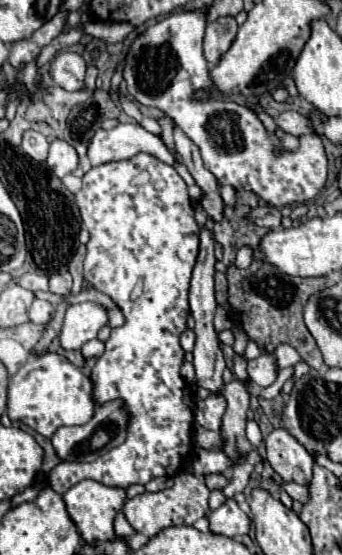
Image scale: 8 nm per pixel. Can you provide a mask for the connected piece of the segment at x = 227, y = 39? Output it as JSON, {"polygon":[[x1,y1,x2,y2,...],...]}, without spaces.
{"polygon":[[218,17,216,21,208,23,206,27,206,35,204,35,204,59,208,63,218,63,220,55,224,51,228,51,228,47,232,45,234,37,236,37,238,25,234,21,234,17]]}

